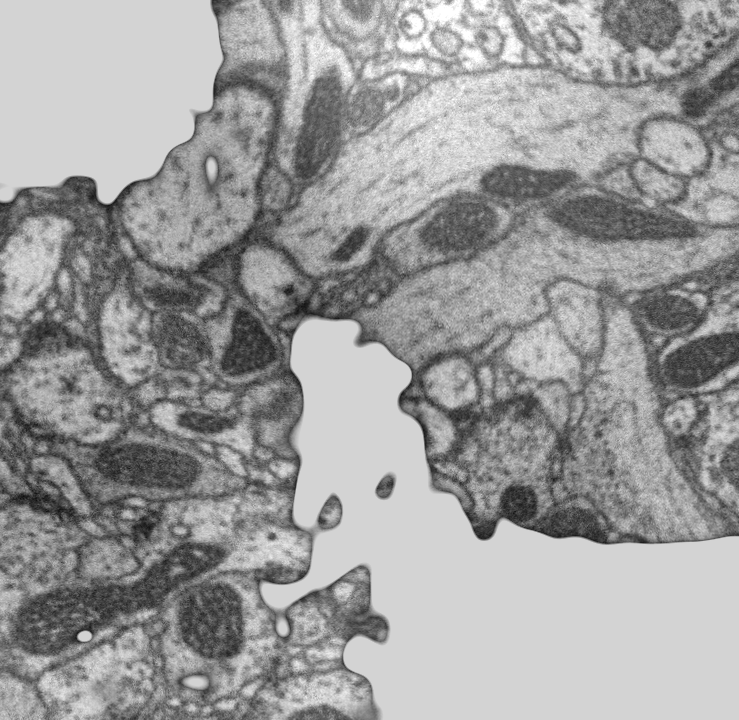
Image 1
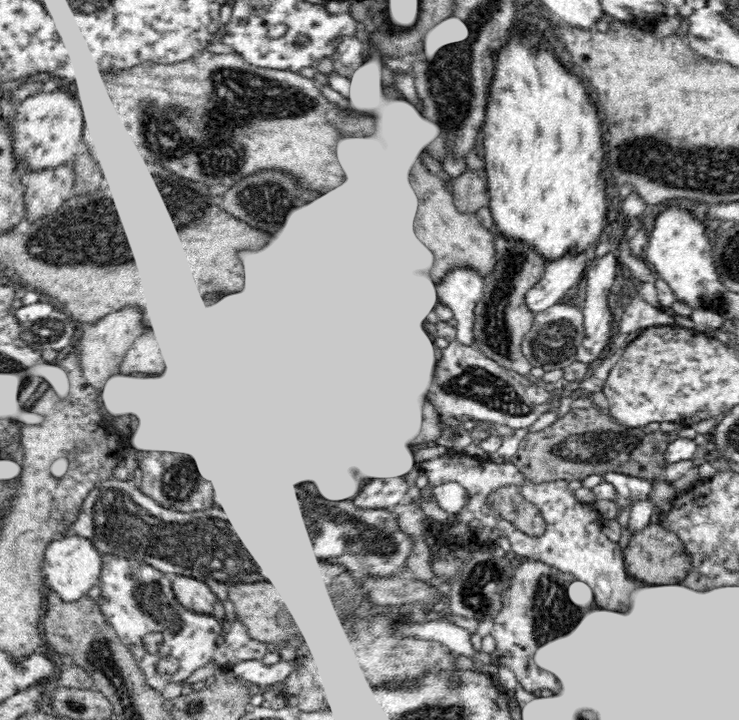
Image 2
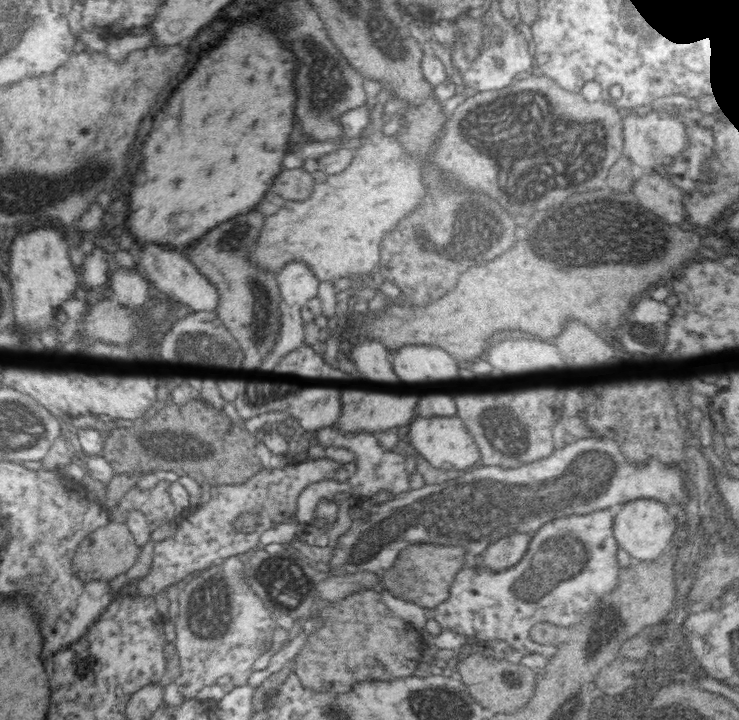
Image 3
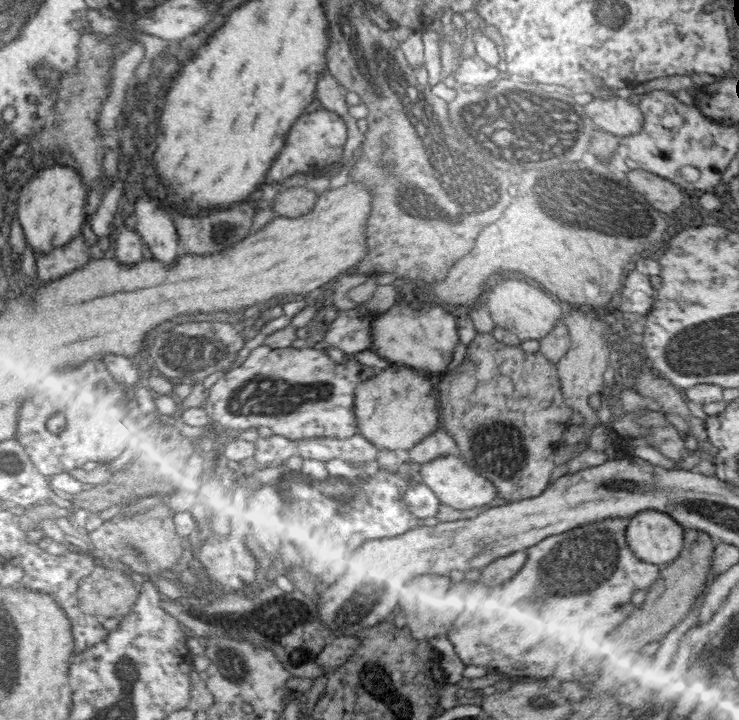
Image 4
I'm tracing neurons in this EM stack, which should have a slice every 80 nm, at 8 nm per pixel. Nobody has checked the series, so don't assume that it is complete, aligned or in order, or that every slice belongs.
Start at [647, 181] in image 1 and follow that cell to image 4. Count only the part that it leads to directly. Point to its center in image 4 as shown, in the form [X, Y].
[664, 196]

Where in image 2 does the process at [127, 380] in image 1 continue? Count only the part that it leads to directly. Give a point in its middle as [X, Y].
[597, 321]

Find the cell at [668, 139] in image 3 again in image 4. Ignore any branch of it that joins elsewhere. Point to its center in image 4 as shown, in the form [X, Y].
[619, 117]

